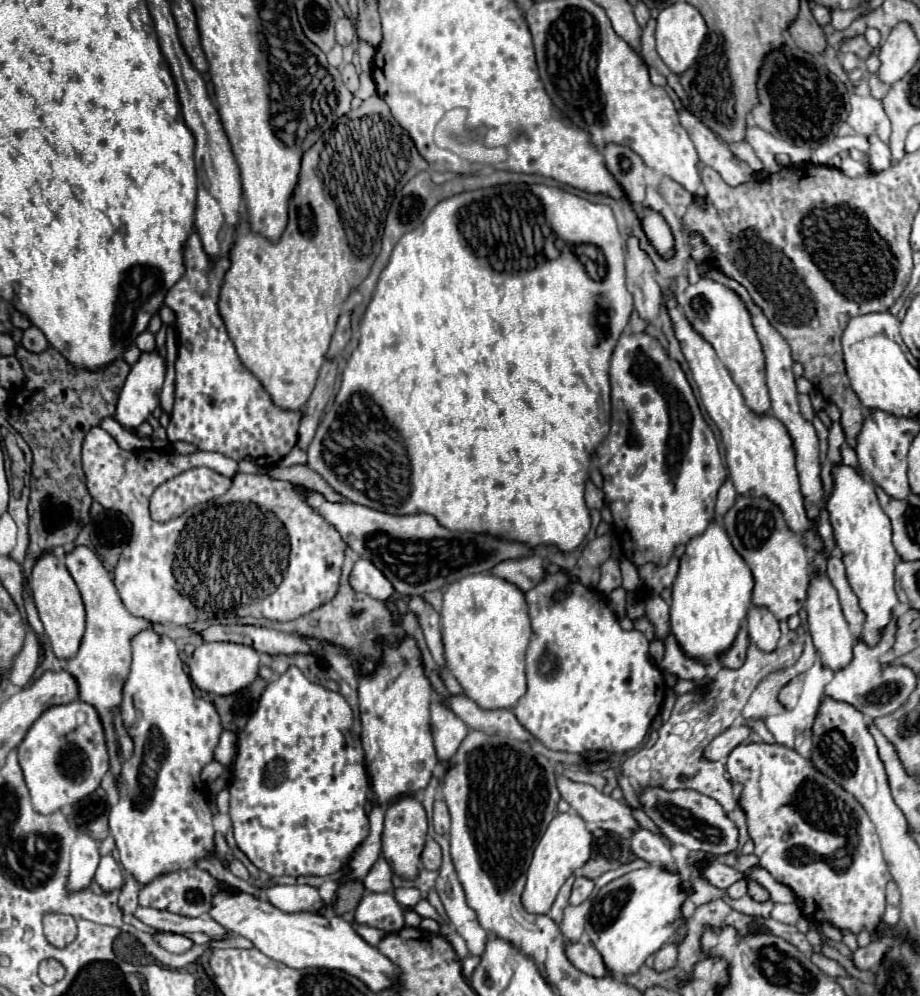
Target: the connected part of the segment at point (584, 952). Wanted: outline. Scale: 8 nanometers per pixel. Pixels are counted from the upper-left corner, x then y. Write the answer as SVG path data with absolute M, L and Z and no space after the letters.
M568 944L566 954L570 958L570 962L574 962L574 966L594 978L602 978L602 976L610 976L608 968L602 962L600 952L594 946L582 946L582 944Z

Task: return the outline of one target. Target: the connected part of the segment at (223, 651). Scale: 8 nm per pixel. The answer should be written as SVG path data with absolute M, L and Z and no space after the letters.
M202 642L190 662L190 678L194 684L210 694L232 694L246 686L250 686L258 676L258 652L250 646L234 644L234 642Z

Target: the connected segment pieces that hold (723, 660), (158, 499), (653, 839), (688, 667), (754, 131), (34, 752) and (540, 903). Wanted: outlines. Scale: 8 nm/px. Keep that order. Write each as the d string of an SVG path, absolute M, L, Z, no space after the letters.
M740 630L738 636L736 636L736 640L732 642L732 646L718 656L718 662L722 666L726 666L726 668L738 668L738 666L742 666L742 662L746 658L746 646L748 644L750 644L748 632L746 630Z
M192 468L158 486L150 498L150 514L156 522L168 522L182 516L192 506L222 496L228 490L228 478L210 468Z
M638 828L632 832L632 852L646 860L646 862L660 862L662 866L666 866L666 870L678 870L672 856L670 856L670 846L664 842L664 838L656 832Z
M672 634L664 638L664 650L666 650L664 660L660 662L662 672L670 672L676 674L678 678L694 682L702 682L706 678L704 666L696 658L688 658Z
M756 126L746 128L746 142L754 148L756 156L762 160L764 170L768 174L774 174L774 170L780 170L780 164L776 162L776 154L788 152L788 142L778 140L770 132Z
M82 700L48 708L20 742L18 760L24 770L34 810L40 814L52 814L62 806L76 804L94 792L100 786L102 776L108 772L110 756L104 726L96 708Z
M560 812L550 822L546 834L538 842L533 852L530 866L526 872L526 888L522 894L522 904L534 914L546 914L568 876L574 874L574 868L582 868L590 860L592 834L586 828L586 822L576 812Z

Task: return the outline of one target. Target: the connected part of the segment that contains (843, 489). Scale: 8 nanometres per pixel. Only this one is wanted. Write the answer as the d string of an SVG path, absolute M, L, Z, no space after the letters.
M846 464L832 466L832 490L826 500L826 512L830 516L836 546L842 550L848 582L866 614L860 638L872 646L880 640L880 630L890 622L892 606L898 604L898 596L894 592L894 566L898 562L898 554L892 546L890 518L878 504L874 484L856 468Z

